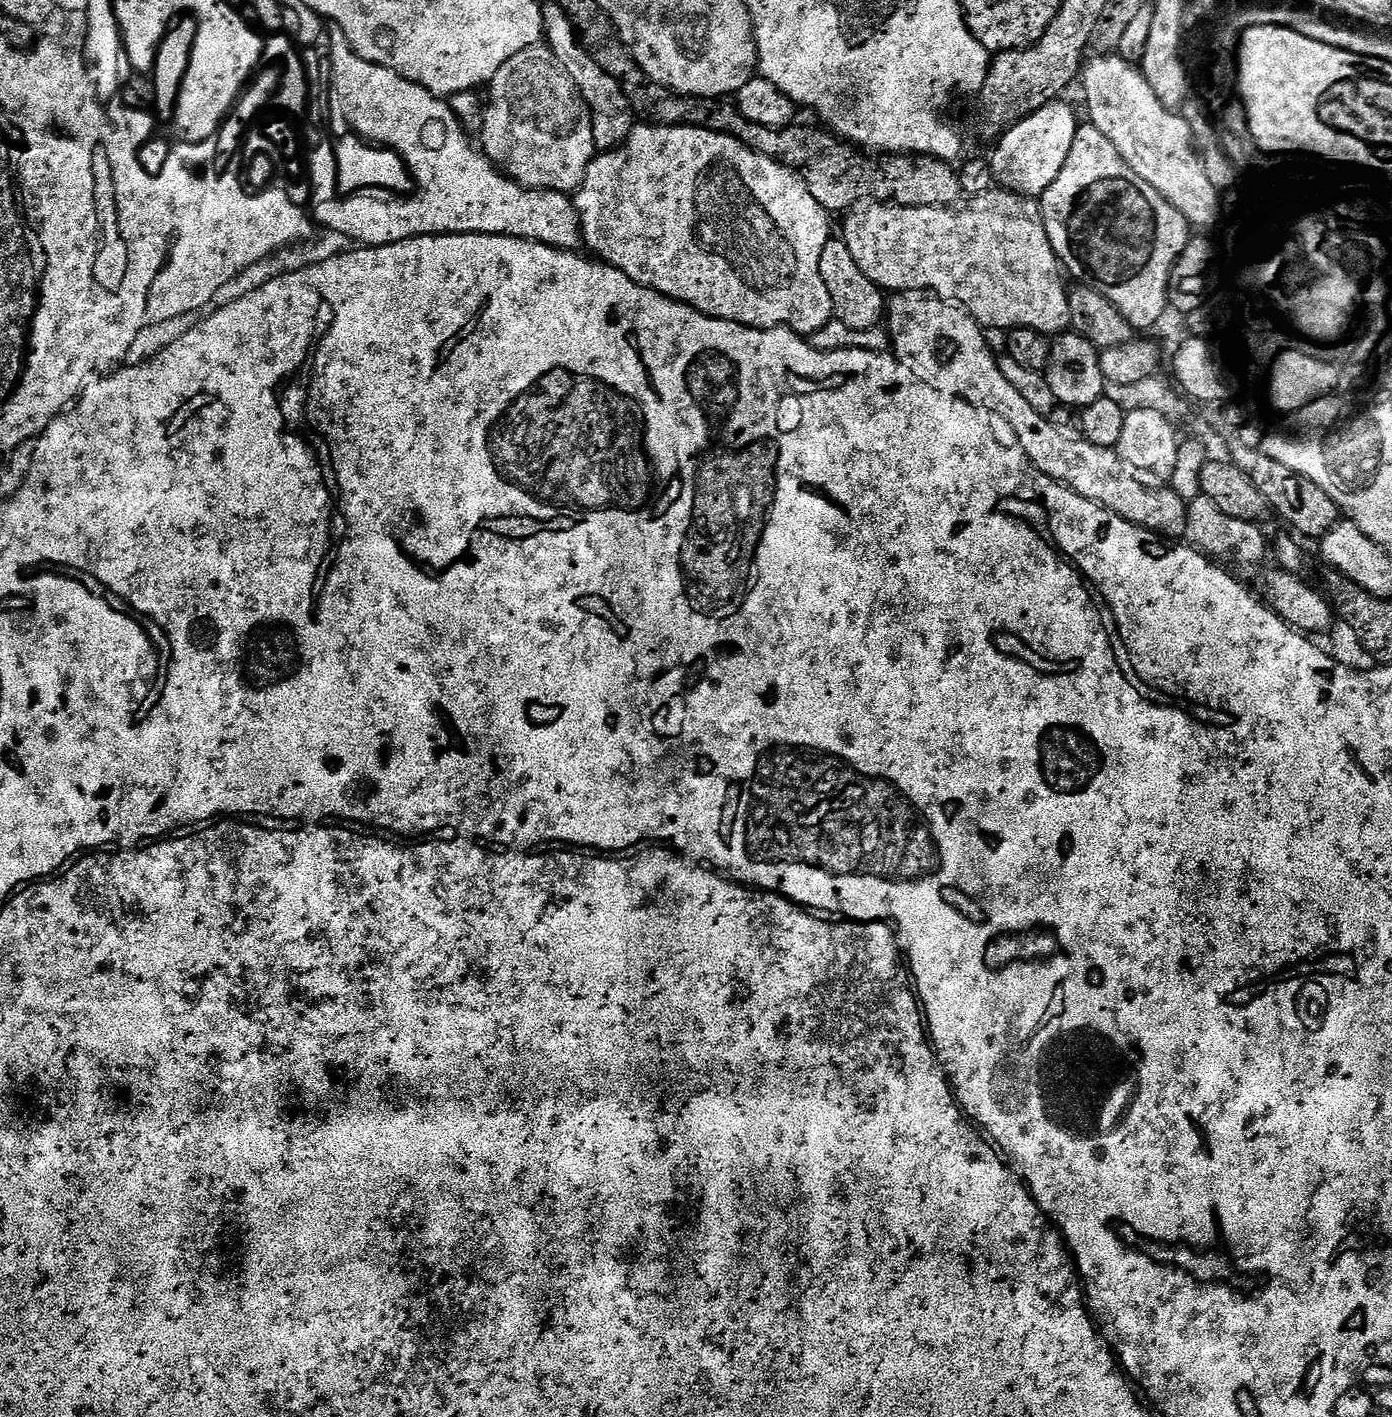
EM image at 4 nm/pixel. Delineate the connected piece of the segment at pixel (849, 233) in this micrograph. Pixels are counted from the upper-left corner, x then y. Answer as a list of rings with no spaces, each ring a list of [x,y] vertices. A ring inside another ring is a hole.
[[[993,190],[983,192],[971,197],[967,202],[959,206],[926,206],[925,204],[894,204],[891,202],[868,202],[863,206],[857,206],[843,217],[844,232],[842,239],[850,250],[851,257],[857,262],[862,274],[870,278],[877,287],[888,294],[931,294],[941,300],[955,302],[964,309],[968,315],[976,319],[976,323],[988,328],[1029,328],[1035,332],[1045,334],[1059,334],[1072,323],[1072,308],[1068,304],[1069,289],[1064,288],[1065,277],[1062,275],[1060,259],[1054,254],[1050,246],[1050,238],[1046,234],[1046,226],[1042,222],[1039,203],[1031,196],[1020,196],[1017,192],[1007,190]]]

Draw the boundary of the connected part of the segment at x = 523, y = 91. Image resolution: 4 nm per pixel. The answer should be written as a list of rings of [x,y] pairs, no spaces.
[[[546,46],[527,48],[507,60],[487,88],[484,120],[478,133],[484,155],[504,175],[517,180],[524,188],[545,188],[565,194],[579,190],[590,162],[598,155],[598,149],[594,142],[592,112],[588,109],[586,98],[582,98],[582,90],[574,86],[574,78],[570,78],[566,66],[562,66],[562,62],[558,62]]]

